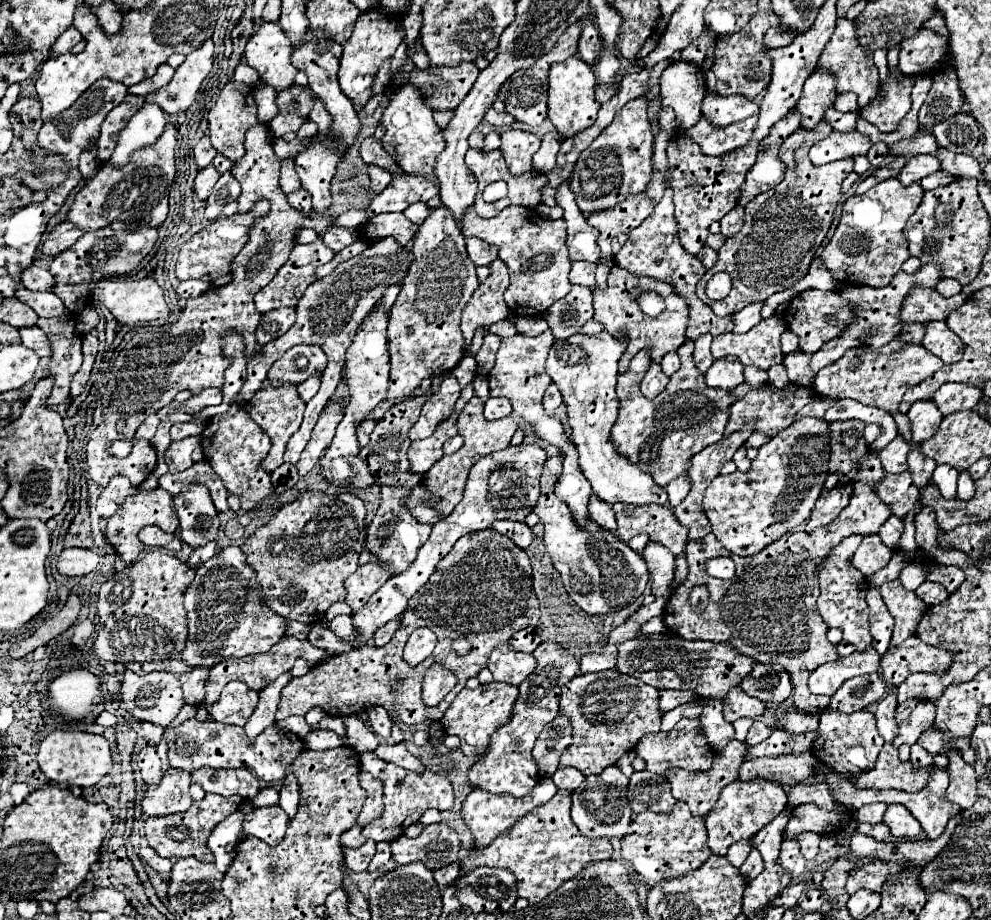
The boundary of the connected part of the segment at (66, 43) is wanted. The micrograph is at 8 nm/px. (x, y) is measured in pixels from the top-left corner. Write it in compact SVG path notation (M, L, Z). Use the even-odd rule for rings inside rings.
M68 28L68 30L56 40L56 44L54 44L50 56L60 56L60 54L70 52L72 46L74 46L76 42L80 42L80 40L82 40L82 34L80 34L78 30L74 30L74 28Z

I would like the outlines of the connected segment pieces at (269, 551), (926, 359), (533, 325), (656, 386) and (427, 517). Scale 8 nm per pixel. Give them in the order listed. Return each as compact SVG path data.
M318 490L304 492L292 504L284 504L278 514L260 526L242 546L244 554L248 556L248 564L256 570L258 582L262 584L262 596L266 604L280 616L288 620L298 620L302 624L320 622L334 602L342 602L346 596L344 580L358 570L358 556L364 546L366 538L366 524L364 524L366 508L364 502L352 494L338 494L328 496Z
M894 338L884 348L878 348L872 352L866 346L858 346L848 350L840 360L834 364L822 368L814 380L814 392L828 398L852 398L866 406L876 406L892 414L898 426L898 434L904 440L912 440L910 436L910 422L906 414L898 412L898 404L902 402L902 396L908 388L914 384L920 384L928 376L932 376L936 370L940 370L944 364L934 354L930 354L924 346L904 344L898 338Z
M512 316L510 318L516 326L518 334L526 334L526 336L538 336L544 330L548 330L548 324L542 316Z
M652 364L650 366L650 370L646 372L646 376L642 378L642 382L640 382L640 390L642 390L642 394L646 396L646 398L656 398L664 388L666 388L666 384L668 384L668 376L662 372L662 368L660 368L660 364Z
M414 486L414 488L410 490L410 496L408 496L404 502L406 502L410 514L412 514L418 522L434 526L434 524L440 520L440 516L438 516L438 512L428 504L428 500L426 500L428 494L426 494L426 492L428 492L428 490L426 490L424 486Z

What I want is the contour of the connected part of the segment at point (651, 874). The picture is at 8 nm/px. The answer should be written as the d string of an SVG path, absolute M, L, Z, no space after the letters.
M676 802L674 810L668 814L634 814L632 834L622 840L622 856L638 872L640 884L648 888L668 878L690 874L694 868L700 868L712 856L710 848L706 846L704 818L692 816L688 806L682 802Z

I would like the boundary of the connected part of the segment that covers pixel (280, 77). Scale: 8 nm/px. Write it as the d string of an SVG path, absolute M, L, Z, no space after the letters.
M264 22L248 40L244 62L252 66L266 84L280 92L294 82L294 76L299 72L292 66L291 54L292 42L282 32L280 24Z

